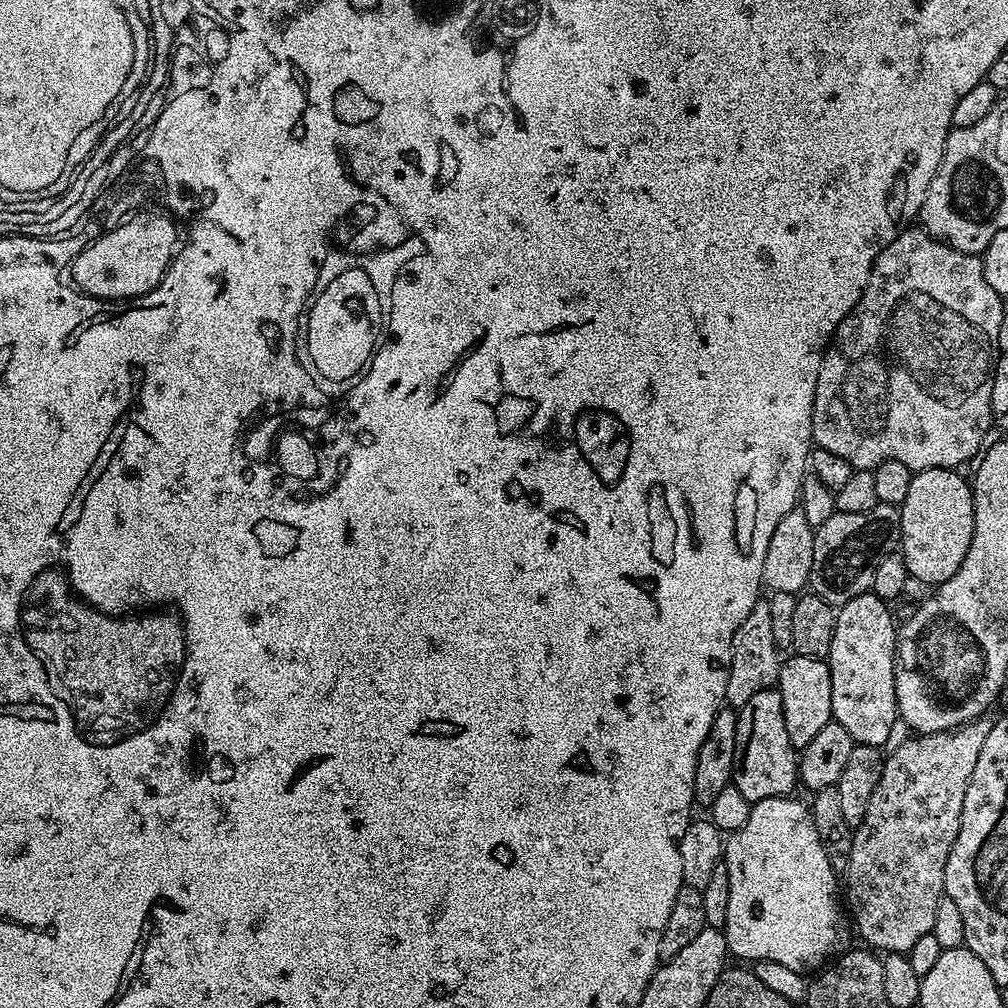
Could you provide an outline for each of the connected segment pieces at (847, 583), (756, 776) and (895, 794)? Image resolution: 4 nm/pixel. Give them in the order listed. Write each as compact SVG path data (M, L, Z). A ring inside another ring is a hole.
M876 504L874 510L865 510L859 514L836 512L822 526L815 529L814 566L808 579L811 591L821 596L827 604L839 606L850 602L850 598L858 598L863 592L869 591L874 582L874 574L882 558L897 551L900 547L900 509L895 504Z
M775 687L762 690L738 710L736 718L736 753L732 783L750 801L787 796L798 784L798 749L786 734L782 714L782 694Z
M980 717L964 724L960 728L950 732L933 732L916 734L904 740L898 750L887 753L882 770L882 778L878 778L878 786L874 794L870 797L870 807L866 809L866 818L855 828L852 834L852 849L848 859L848 904L852 907L852 916L856 919L856 928L860 931L860 936L869 949L879 950L881 953L890 952L908 953L914 946L914 942L919 942L921 938L926 938L934 930L934 918L938 915L938 902L944 897L944 879L946 878L946 858L950 858L950 850L954 846L954 838L958 838L960 829L960 819L962 818L962 802L966 802L966 786L970 782L970 774L974 774L974 766L978 766L978 754L982 754L982 746L986 742L986 737L992 729L993 721L987 717Z

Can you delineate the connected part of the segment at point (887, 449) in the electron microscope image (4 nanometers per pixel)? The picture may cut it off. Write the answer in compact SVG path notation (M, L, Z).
M909 226L900 233L874 262L866 290L854 306L854 310L840 323L832 343L824 354L824 361L818 370L818 386L814 390L812 407L812 438L815 447L830 450L838 458L846 458L856 470L871 470L882 462L902 462L913 474L931 468L956 469L960 462L973 459L981 451L980 443L988 428L993 427L994 417L990 410L990 386L994 386L996 357L1001 355L998 346L998 326L1002 326L1005 301L986 282L984 262L979 255L954 250L929 236L920 226Z

